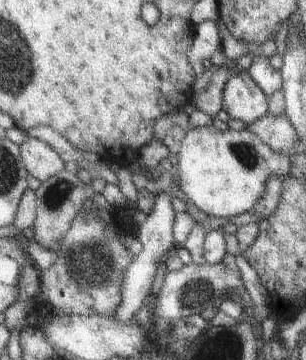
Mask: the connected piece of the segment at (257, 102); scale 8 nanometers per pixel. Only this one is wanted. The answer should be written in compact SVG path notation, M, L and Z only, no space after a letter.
M248 71L231 75L221 92L221 108L229 118L243 120L246 125L268 114L269 102Z

